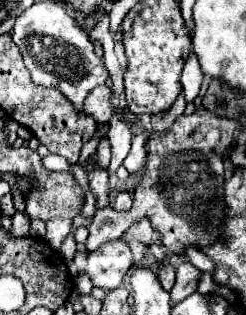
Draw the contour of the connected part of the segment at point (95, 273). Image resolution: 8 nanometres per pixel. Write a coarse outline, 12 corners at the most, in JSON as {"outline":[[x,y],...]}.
{"outline":[[123,239],[89,253],[85,275],[111,291],[133,267]]}

